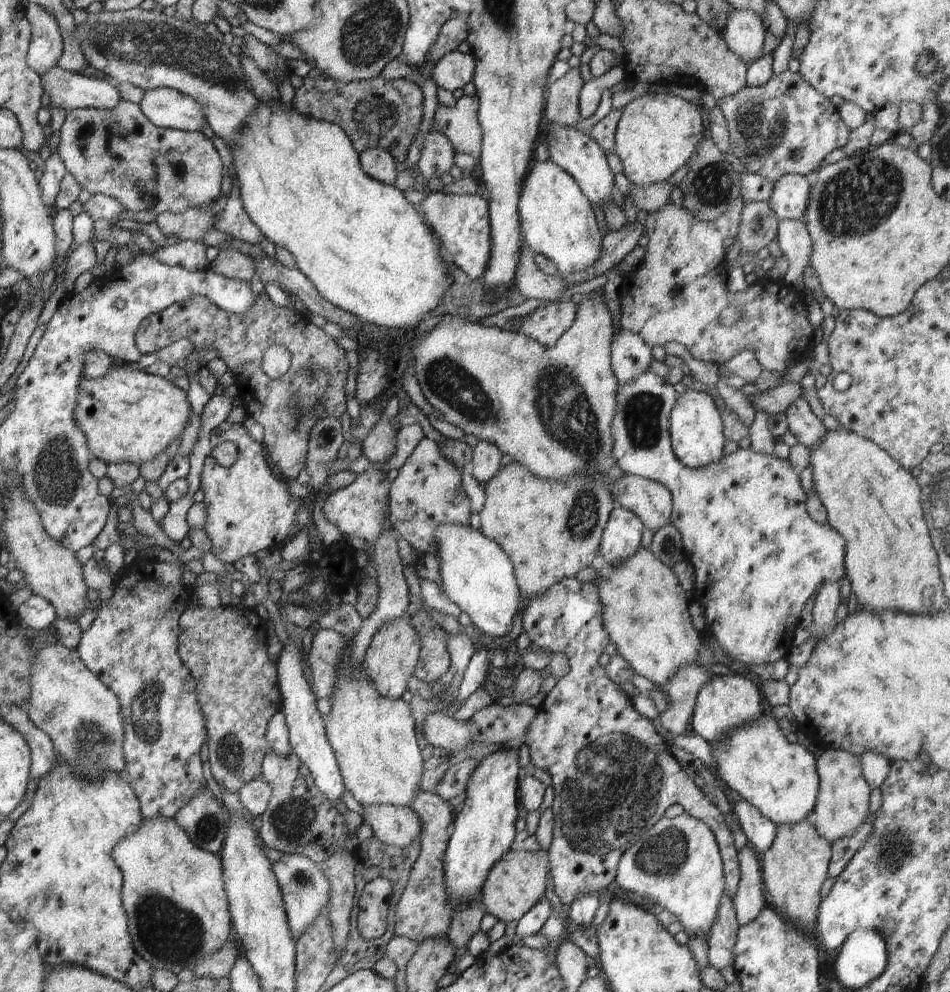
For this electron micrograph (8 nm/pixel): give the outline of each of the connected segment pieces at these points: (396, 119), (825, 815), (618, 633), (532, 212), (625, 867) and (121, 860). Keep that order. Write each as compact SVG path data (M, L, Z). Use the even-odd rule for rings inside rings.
M313 67L303 78L302 86L295 90L292 108L307 117L337 124L348 135L358 154L363 149L380 147L390 152L396 162L404 162L414 136L416 136L418 126L421 124L423 102L422 89L416 83L410 82L408 78L386 79L378 75L372 80L357 80L344 84L333 81L330 77L326 77L321 70Z
M827 749L816 757L819 791L811 821L818 834L830 844L853 835L869 814L871 788L863 775L860 757L840 749Z
M640 547L629 559L611 565L604 563L602 568L595 570L593 582L597 586L598 596L603 604L603 625L610 640L616 646L617 653L630 664L636 674L648 678L663 689L665 682L682 665L698 663L697 654L702 647L702 640L697 628L694 628L689 613L688 594L682 588L674 571L650 549Z
M537 161L533 168L529 168L521 186L518 212L519 227L525 243L534 254L547 256L552 260L560 272L569 275L576 271L585 271L597 262L605 231L598 227L592 203L580 190L578 183L565 170L554 164L554 161Z
M684 812L675 818L662 817L646 836L620 857L616 881L620 888L647 896L671 912L690 935L709 936L725 890L723 862L714 833L696 817Z
M174 818L142 819L137 831L122 837L112 847L111 857L123 876L121 899L133 949L154 969L170 971L175 975L185 968L193 970L202 957L216 952L228 941L232 924L222 858L192 844L186 831Z

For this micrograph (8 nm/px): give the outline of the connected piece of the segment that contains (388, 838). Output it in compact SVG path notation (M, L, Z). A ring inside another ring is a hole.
M393 804L364 805L363 822L372 830L374 836L386 845L398 848L407 847L414 839L419 838L421 822L417 814L410 807L394 806Z

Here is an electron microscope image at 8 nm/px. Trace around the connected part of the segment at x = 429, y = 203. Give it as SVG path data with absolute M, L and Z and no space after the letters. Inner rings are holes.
M427 192L426 198L418 205L418 209L420 210L421 214L423 215L423 218L428 219L428 223L430 223L433 226L433 229L440 235L441 238L441 246L444 248L445 256L448 258L452 264L456 265L458 270L460 270L461 274L464 274L465 279L469 280L479 280L483 281L483 278L485 277L486 267L490 258L491 253L491 228L490 228L490 221L489 221L489 204L487 203L486 199L481 198L476 195L453 195L452 193L432 193Z

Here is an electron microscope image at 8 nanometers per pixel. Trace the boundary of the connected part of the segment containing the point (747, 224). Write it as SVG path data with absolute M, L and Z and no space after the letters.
M744 202L736 236L739 249L744 253L753 254L766 248L777 235L778 223L779 220L767 202Z

